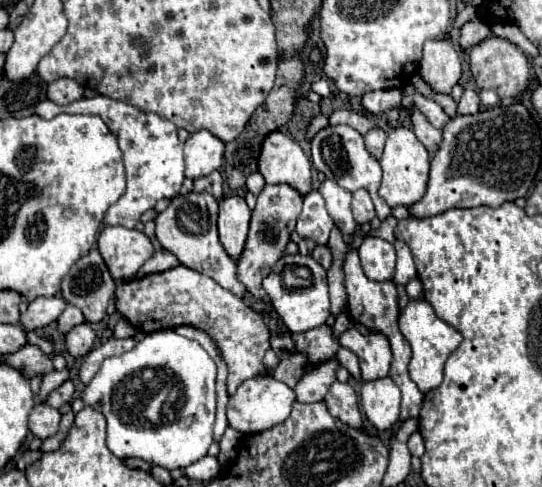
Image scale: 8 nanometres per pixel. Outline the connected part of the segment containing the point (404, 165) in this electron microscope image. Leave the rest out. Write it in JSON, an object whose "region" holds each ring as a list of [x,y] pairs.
{"region":[[[400,126],[388,134],[384,154],[380,158],[380,166],[384,170],[384,176],[382,176],[382,184],[380,184],[378,194],[380,194],[380,198],[384,198],[384,202],[390,208],[412,206],[424,196],[426,184],[428,184],[430,154],[428,154],[428,150],[424,150],[422,142],[416,138],[416,134],[410,128]]]}

